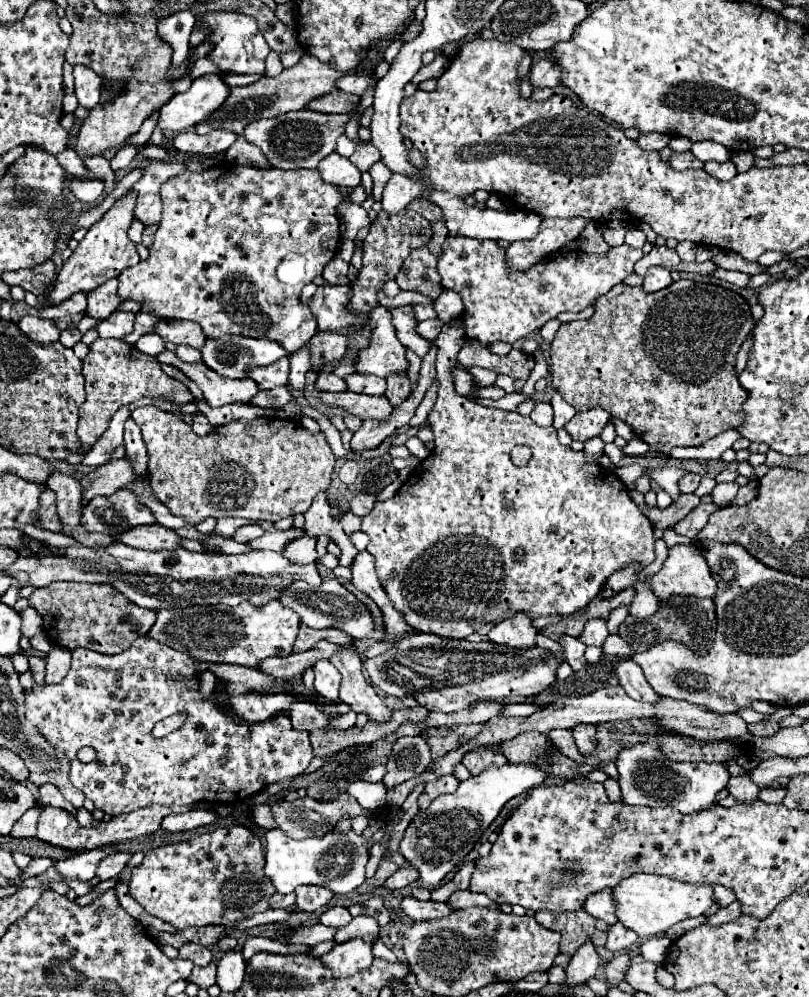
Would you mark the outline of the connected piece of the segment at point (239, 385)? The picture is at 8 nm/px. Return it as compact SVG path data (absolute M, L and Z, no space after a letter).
M165 349L158 356L160 363L168 364L180 369L188 379L192 379L206 403L210 407L222 407L228 403L248 403L260 389L252 379L224 379L208 369L204 363L184 363L177 355Z

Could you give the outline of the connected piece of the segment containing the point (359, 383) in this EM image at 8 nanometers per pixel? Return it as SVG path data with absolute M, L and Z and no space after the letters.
M354 373L346 377L348 391L352 393L366 393L366 395L384 395L386 393L386 379L376 375L362 375Z

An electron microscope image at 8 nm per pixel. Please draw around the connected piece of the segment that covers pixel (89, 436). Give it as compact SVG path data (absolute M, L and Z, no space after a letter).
M96 339L90 345L90 353L82 359L82 375L86 379L86 401L80 407L80 421L76 435L82 445L92 447L100 435L108 429L112 415L122 407L130 405L142 397L160 397L176 401L178 405L192 403L194 397L186 385L176 379L170 379L162 369L156 357L140 353L134 345L124 343L122 339Z

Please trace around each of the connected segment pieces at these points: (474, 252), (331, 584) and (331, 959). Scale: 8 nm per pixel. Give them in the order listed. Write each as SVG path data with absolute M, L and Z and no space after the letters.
M448 235L444 245L442 245L442 255L438 259L438 273L442 277L442 287L456 291L462 301L464 301L464 331L468 339L476 339L482 345L492 345L498 341L504 343L514 343L518 339L526 339L534 331L538 331L546 321L554 319L558 313L564 311L582 311L588 305L594 305L594 301L608 293L614 285L622 283L630 273L634 263L642 257L644 253L640 249L632 249L630 245L620 245L612 247L606 255L590 255L584 251L574 251L574 249L562 249L558 253L552 253L544 257L540 263L532 265L528 271L510 271L506 265L506 249L502 249L496 241L492 239L468 239L464 235Z
M326 579L318 587L310 587L308 583L292 583L292 587L286 587L280 595L280 603L294 609L300 615L300 621L308 627L314 629L324 629L324 627L336 627L354 639L366 639L374 635L374 623L368 607L360 603L338 579Z
M350 939L346 943L340 943L328 955L322 957L322 963L332 971L334 977L350 977L372 965L374 959L372 945L376 941L378 939L374 941Z

